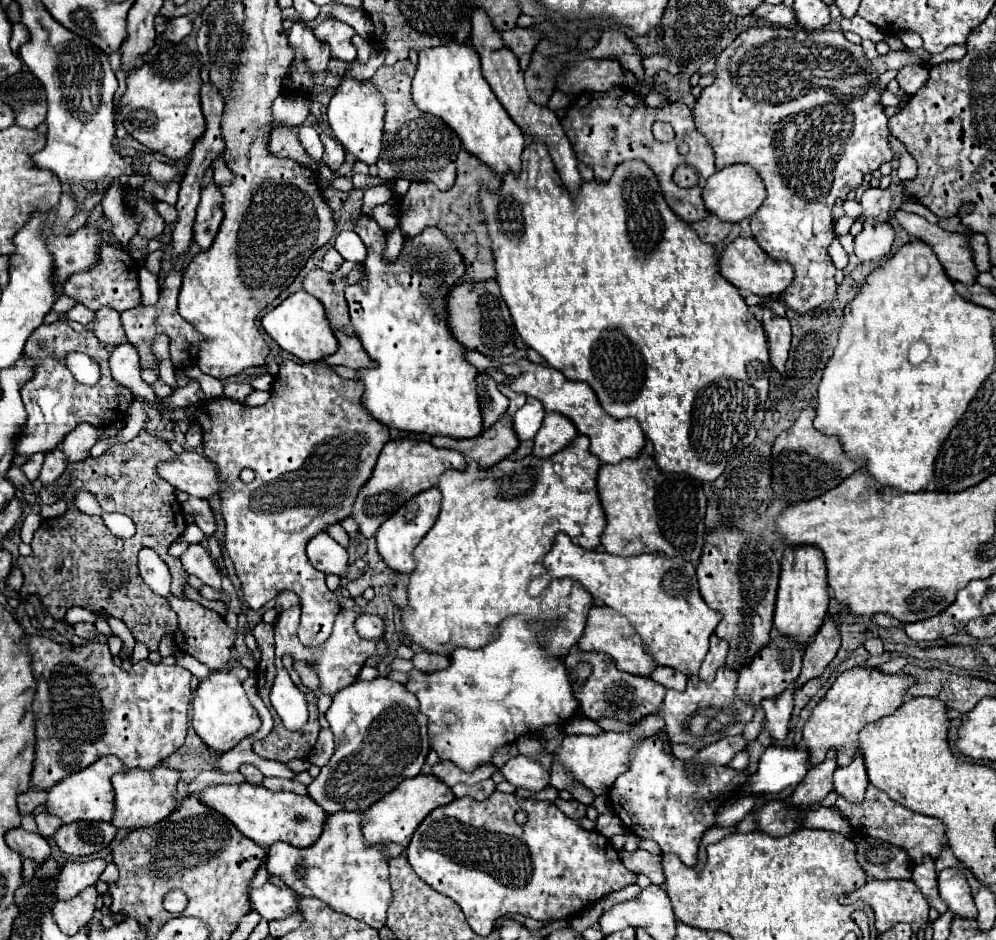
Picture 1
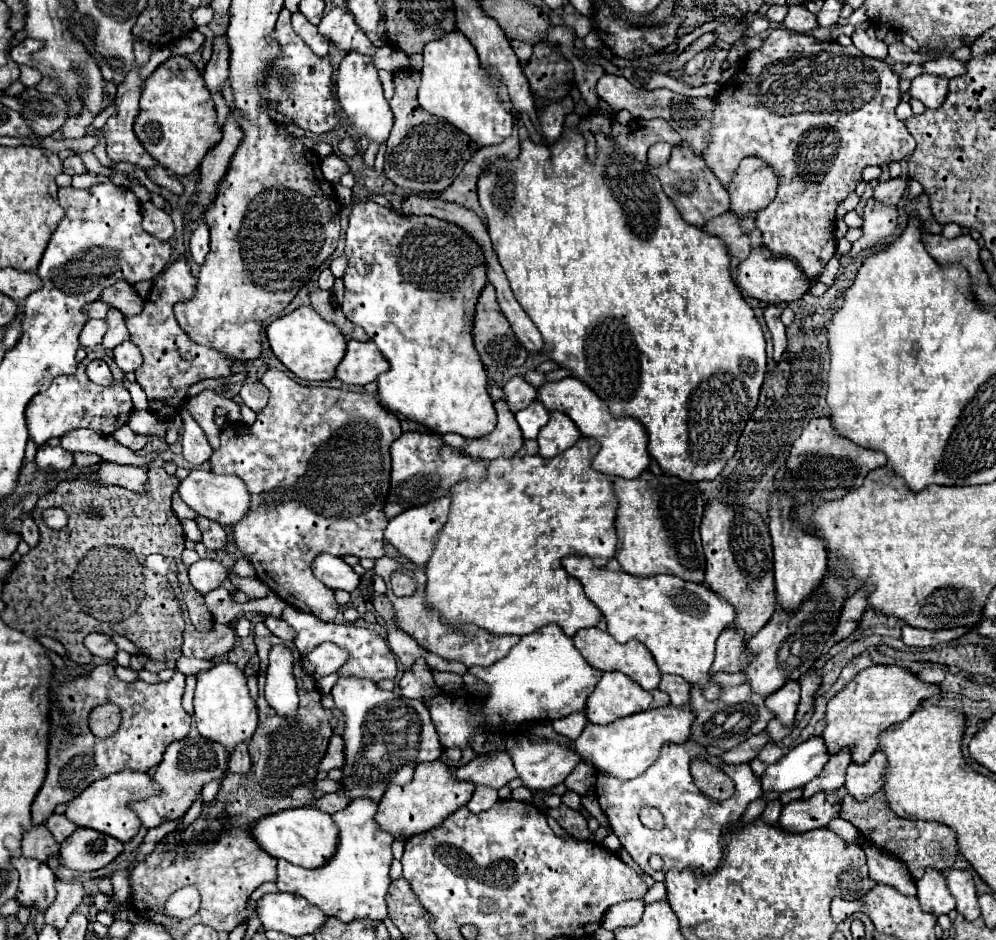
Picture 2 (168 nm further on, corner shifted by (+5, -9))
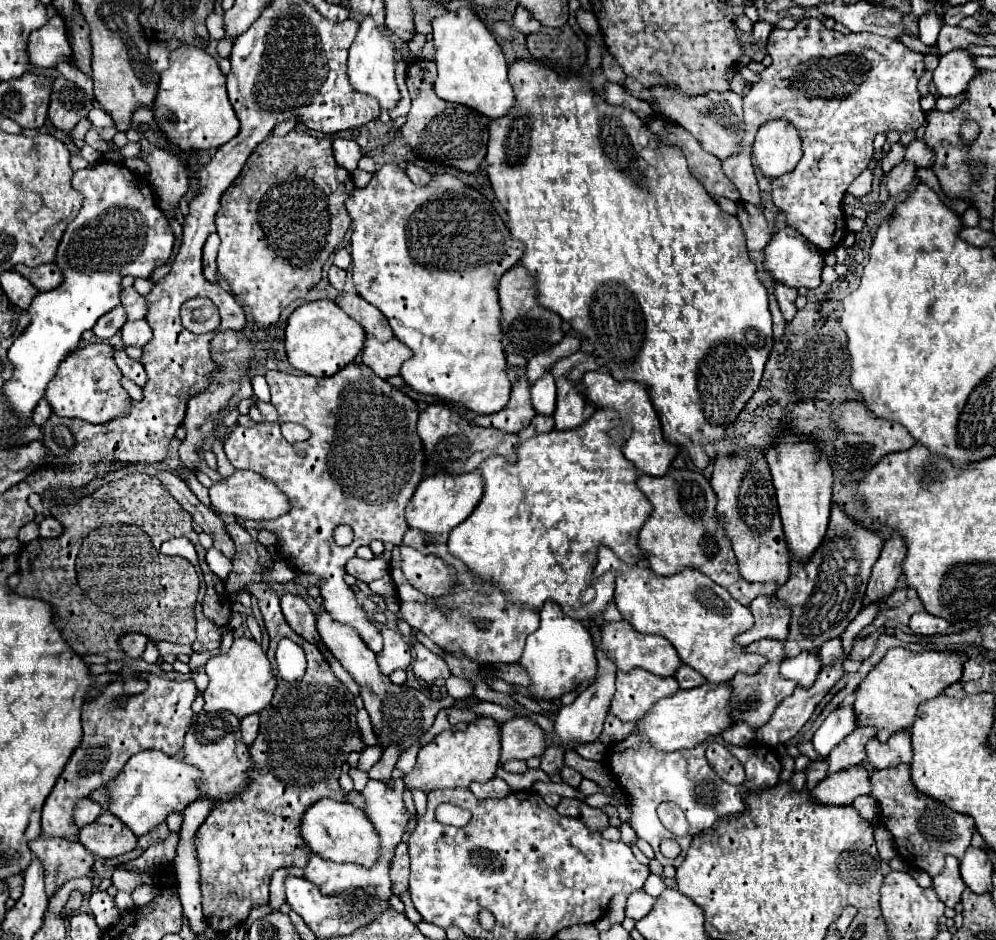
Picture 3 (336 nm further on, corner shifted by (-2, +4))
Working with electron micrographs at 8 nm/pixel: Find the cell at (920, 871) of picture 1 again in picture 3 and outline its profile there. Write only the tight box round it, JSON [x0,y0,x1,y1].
[933,857,965,907]

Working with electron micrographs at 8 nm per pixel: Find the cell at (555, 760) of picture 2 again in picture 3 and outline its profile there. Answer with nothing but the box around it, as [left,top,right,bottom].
[555,619,617,747]

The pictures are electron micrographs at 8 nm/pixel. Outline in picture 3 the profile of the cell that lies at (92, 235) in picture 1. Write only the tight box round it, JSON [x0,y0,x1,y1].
[3,163,175,419]

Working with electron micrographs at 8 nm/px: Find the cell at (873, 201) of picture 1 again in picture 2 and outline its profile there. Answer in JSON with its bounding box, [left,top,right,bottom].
[872,178,906,206]

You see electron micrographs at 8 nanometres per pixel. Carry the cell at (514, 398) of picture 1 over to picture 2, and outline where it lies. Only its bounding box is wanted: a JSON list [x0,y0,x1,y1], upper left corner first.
[502,376,536,412]

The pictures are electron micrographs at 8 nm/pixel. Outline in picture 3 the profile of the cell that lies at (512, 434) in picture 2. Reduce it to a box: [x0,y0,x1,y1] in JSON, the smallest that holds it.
[473,367,537,433]

